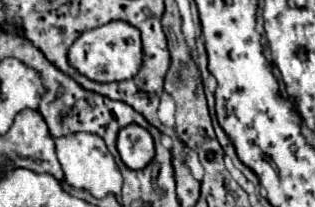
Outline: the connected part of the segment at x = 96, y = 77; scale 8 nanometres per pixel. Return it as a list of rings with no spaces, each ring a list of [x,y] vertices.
[[[111,21],[103,27],[85,31],[75,39],[75,43],[69,47],[69,63],[75,67],[81,75],[85,75],[91,81],[97,83],[113,83],[113,81],[125,81],[137,75],[141,67],[141,37],[135,27],[123,21]]]

